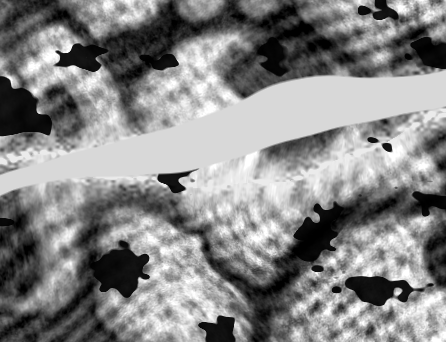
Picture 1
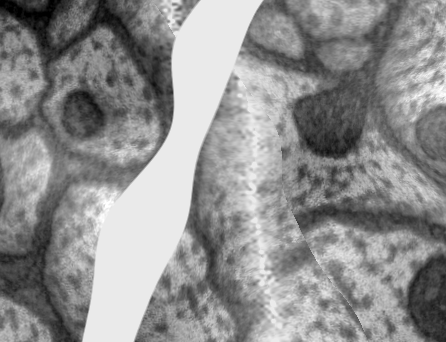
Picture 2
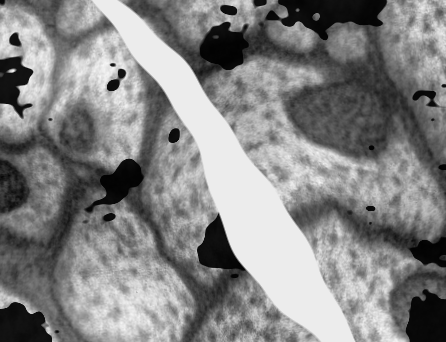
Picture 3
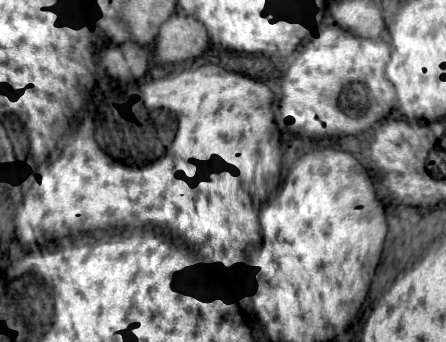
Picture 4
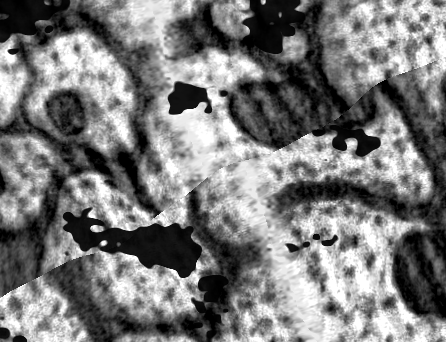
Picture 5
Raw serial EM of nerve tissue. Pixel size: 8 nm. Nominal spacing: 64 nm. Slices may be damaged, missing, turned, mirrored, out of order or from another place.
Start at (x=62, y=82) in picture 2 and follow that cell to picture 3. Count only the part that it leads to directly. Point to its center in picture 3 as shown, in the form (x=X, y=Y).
(x=97, y=118)

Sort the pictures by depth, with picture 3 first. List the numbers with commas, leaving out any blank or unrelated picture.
3, 2, 4, 1, 5

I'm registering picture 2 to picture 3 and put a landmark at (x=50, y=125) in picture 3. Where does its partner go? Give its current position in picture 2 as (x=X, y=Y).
(x=52, y=112)

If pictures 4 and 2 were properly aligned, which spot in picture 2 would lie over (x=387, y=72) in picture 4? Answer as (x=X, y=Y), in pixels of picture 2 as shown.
(x=44, y=78)

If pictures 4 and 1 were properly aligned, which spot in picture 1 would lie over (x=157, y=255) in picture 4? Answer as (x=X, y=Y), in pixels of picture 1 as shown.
(x=328, y=259)

